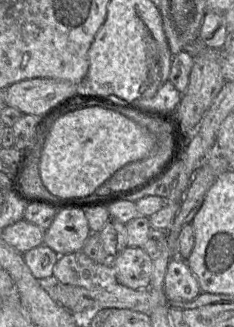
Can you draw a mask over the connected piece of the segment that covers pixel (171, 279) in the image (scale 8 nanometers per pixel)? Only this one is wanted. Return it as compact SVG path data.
M179 257L172 258L164 280L164 293L169 301L190 302L201 292L198 280L187 262Z

